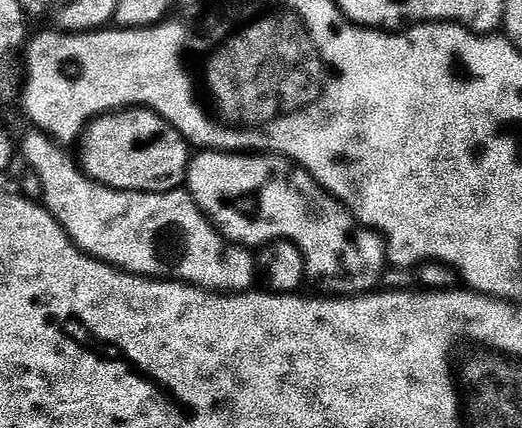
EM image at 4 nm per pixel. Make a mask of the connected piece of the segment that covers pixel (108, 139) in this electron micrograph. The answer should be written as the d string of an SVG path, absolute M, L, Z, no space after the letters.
M120 109L117 113L106 113L98 117L82 132L77 149L77 164L90 180L104 187L123 189L133 193L171 193L173 189L183 188L186 185L192 160L190 142L182 136L180 131L176 131L176 127L172 127L172 123L168 123L151 109Z

